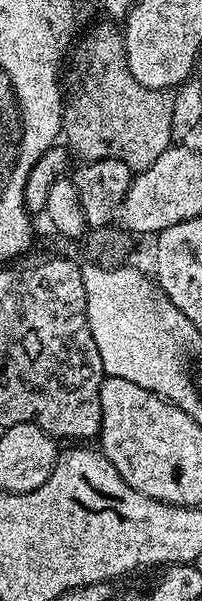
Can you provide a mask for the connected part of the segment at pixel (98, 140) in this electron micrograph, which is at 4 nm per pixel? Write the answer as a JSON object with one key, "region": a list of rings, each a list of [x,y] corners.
{"region":[[[95,22],[78,37],[81,46],[69,52],[71,69],[66,69],[61,80],[63,93],[62,139],[66,147],[77,146],[81,158],[104,160],[107,156],[125,162],[132,173],[139,173],[156,162],[166,148],[173,144],[171,125],[174,98],[170,91],[152,90],[141,86],[129,70],[122,31],[114,23]]]}

